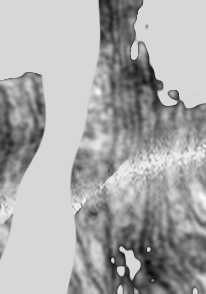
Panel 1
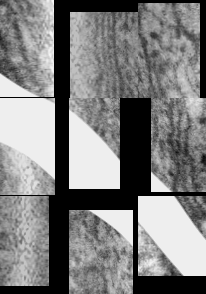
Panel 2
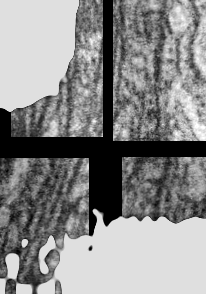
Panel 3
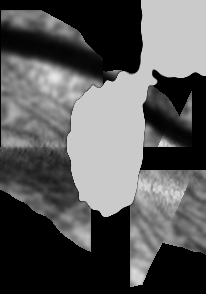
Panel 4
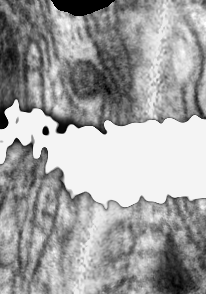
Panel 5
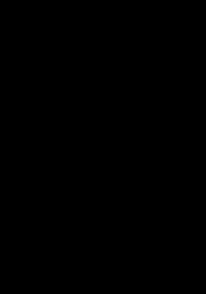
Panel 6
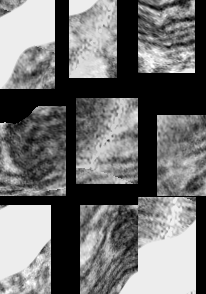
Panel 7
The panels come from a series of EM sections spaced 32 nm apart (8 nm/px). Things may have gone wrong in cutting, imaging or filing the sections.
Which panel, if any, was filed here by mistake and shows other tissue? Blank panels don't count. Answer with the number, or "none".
none

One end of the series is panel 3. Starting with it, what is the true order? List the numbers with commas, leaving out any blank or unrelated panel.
3, 5, 4, 7, 2, 1

